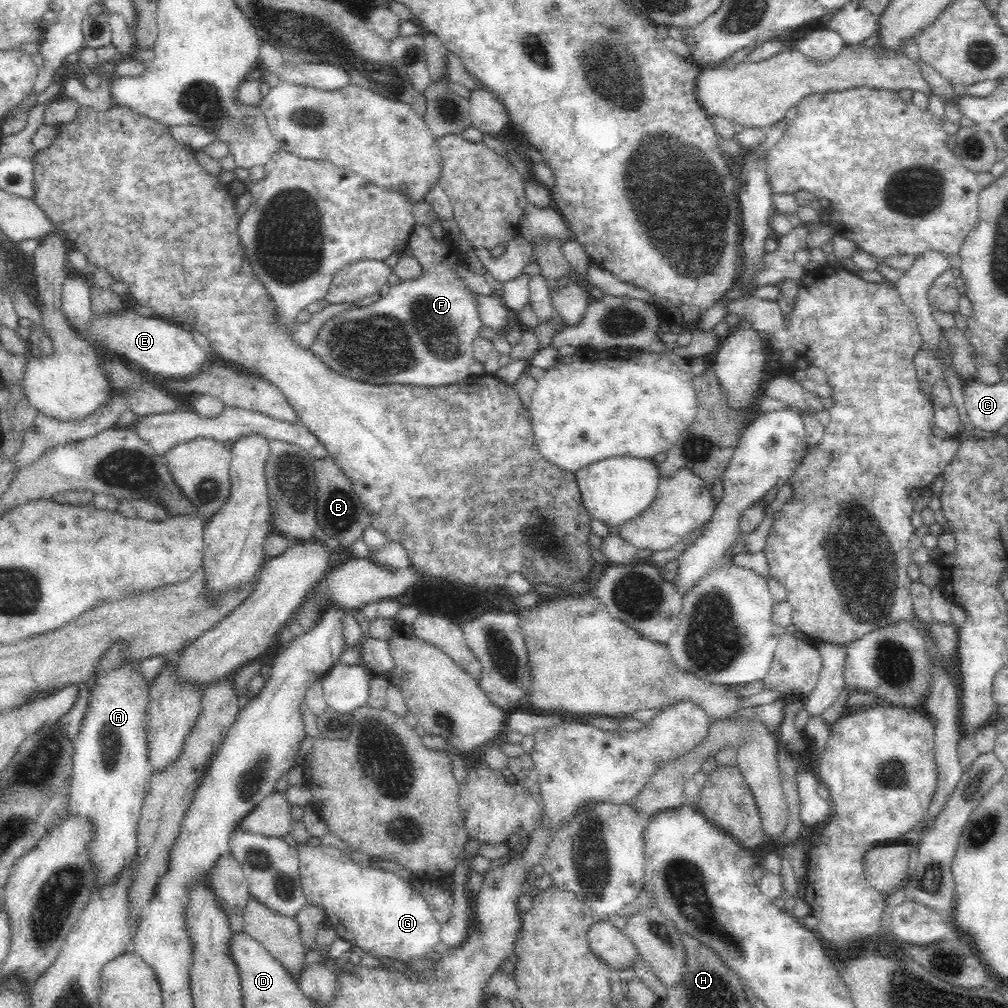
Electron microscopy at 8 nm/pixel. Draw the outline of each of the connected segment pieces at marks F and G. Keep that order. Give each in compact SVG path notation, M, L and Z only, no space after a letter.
M416 225L408 244L408 248L412 248L414 255L424 265L426 274L416 280L402 280L370 305L336 313L321 322L307 348L309 354L316 356L329 370L340 376L370 384L434 388L458 384L470 378L468 367L474 358L472 341L478 336L477 328L481 320L470 299L470 290L450 271L458 262L456 247L452 243L448 246L448 242L451 242L449 238L445 244L431 242L428 231L428 228Z
M302 843L296 845L296 849L300 858L300 881L308 903L318 903L324 909L327 923L335 928L337 936L352 941L361 954L371 952L404 961L410 957L424 959L433 953L432 948L439 942L441 924L425 898L411 889L409 881L380 867L359 866L350 856L340 856L338 850L322 848L321 845Z

